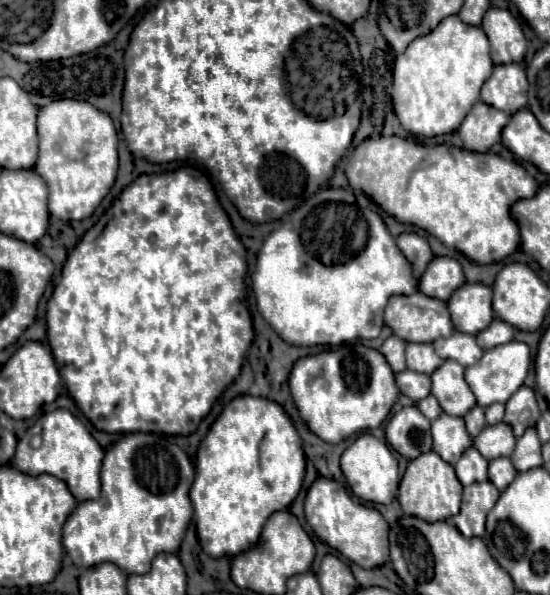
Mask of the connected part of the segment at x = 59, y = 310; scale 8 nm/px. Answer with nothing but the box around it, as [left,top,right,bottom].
[46,166,254,436]

